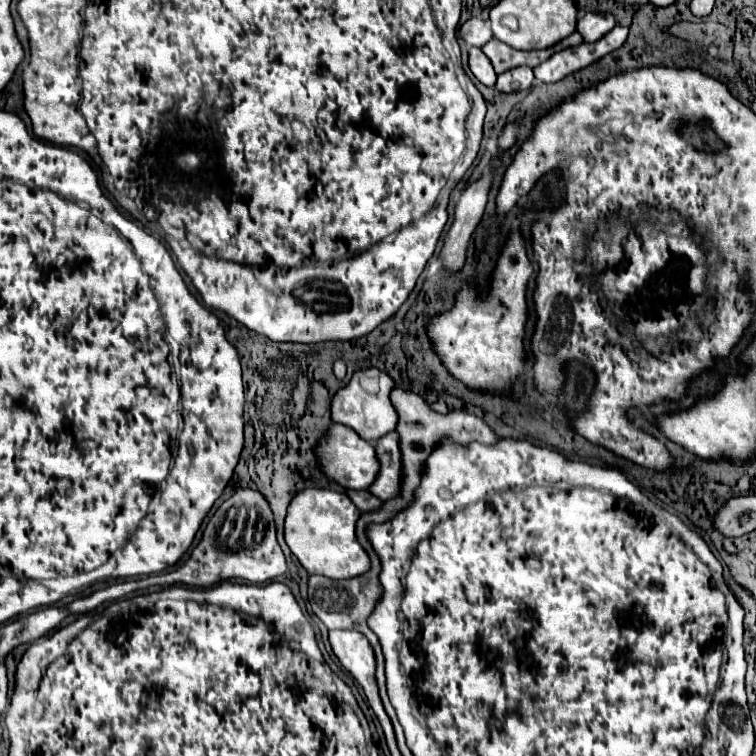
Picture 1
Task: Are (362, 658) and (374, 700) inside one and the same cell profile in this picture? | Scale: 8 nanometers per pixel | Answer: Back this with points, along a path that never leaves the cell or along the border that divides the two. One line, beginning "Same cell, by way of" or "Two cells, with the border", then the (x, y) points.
Same cell, by way of (362, 679)

